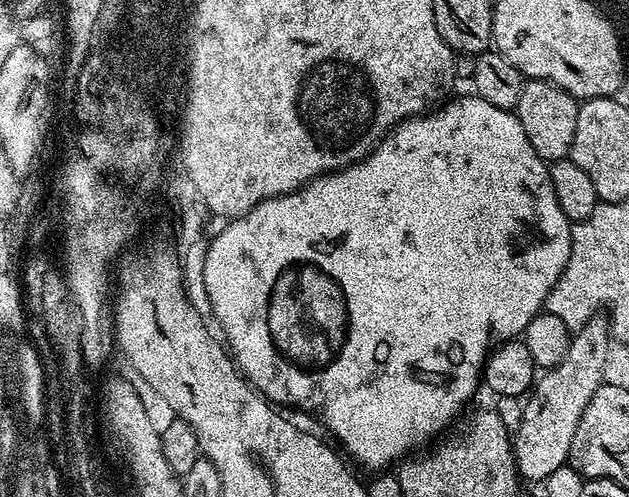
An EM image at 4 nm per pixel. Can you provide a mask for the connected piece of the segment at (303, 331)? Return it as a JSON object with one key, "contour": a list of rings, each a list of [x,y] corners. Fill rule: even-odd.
{"contour":[[[476,95],[461,97],[458,101],[448,101],[446,100],[436,111],[426,111],[402,121],[396,129],[382,137],[381,144],[368,157],[346,164],[344,169],[336,173],[324,173],[323,176],[316,177],[314,181],[301,186],[294,193],[285,193],[282,197],[269,197],[266,201],[260,201],[254,209],[250,209],[243,216],[226,220],[222,224],[225,226],[214,235],[213,242],[211,240],[208,242],[206,259],[203,263],[203,283],[206,285],[209,296],[212,309],[211,317],[221,324],[221,329],[225,332],[226,338],[224,337],[224,340],[227,342],[228,352],[241,376],[274,406],[294,405],[297,409],[310,409],[311,412],[318,413],[322,423],[329,428],[330,435],[328,434],[328,436],[340,446],[344,456],[349,459],[354,457],[363,468],[373,469],[372,471],[388,470],[394,463],[400,462],[406,455],[412,454],[414,452],[413,445],[427,440],[428,437],[435,436],[436,433],[443,432],[448,427],[449,420],[460,415],[461,405],[467,404],[472,399],[477,384],[479,386],[482,384],[483,362],[496,346],[520,338],[524,334],[527,323],[531,323],[531,319],[535,319],[535,315],[542,312],[547,295],[561,277],[561,272],[564,271],[565,265],[569,261],[569,252],[571,252],[571,223],[563,215],[563,211],[559,207],[559,199],[555,199],[555,189],[551,187],[551,179],[549,178],[549,165],[537,154],[535,147],[531,147],[516,112],[491,107],[491,103],[487,103]]]}

